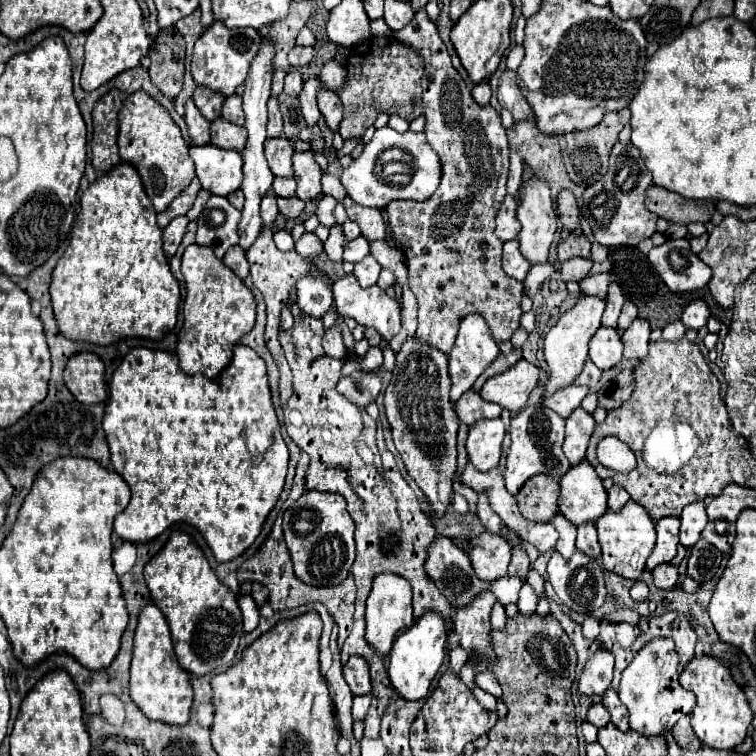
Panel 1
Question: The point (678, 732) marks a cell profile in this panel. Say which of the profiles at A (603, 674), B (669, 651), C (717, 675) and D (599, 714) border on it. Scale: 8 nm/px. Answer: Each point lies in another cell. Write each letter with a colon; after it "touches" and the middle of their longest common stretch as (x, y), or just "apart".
A: apart
B: touches (678, 719)
C: touches (693, 732)
D: apart

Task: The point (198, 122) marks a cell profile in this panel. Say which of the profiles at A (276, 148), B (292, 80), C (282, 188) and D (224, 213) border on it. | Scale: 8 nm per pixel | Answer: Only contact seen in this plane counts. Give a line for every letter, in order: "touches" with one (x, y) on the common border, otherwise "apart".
A: apart
B: apart
C: apart
D: apart

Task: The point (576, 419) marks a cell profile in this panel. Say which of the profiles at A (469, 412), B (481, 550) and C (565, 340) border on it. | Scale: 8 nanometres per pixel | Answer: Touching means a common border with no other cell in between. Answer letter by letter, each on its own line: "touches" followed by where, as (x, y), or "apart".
A: apart
B: apart
C: apart

